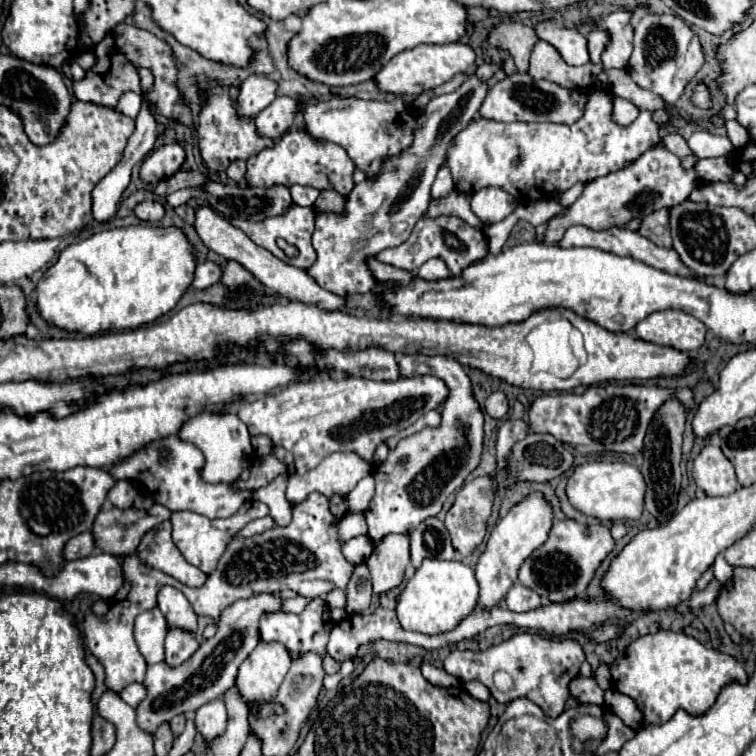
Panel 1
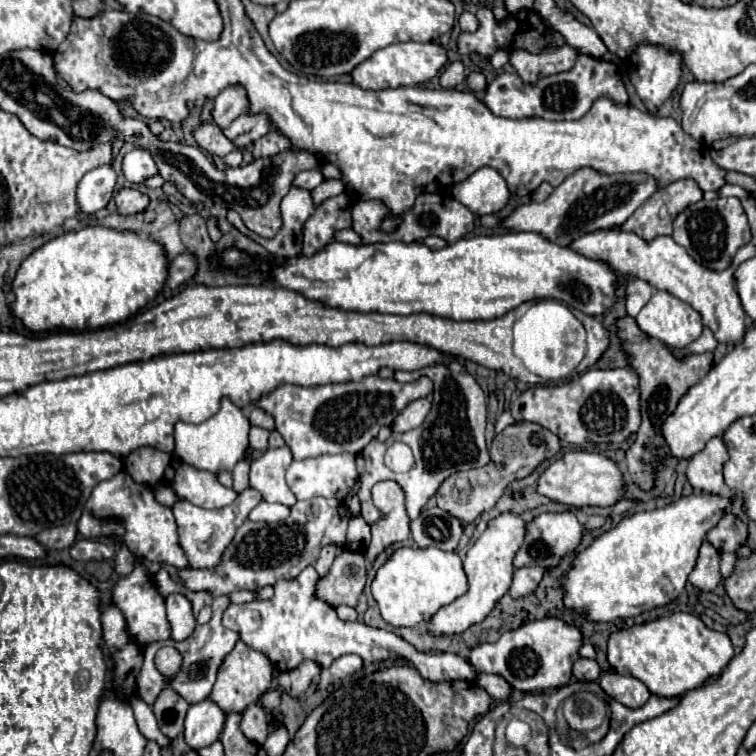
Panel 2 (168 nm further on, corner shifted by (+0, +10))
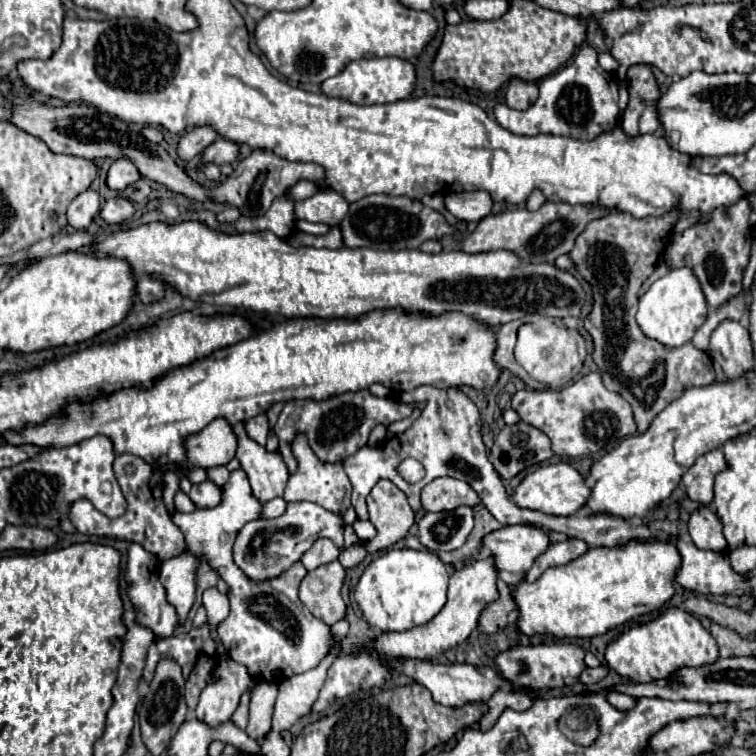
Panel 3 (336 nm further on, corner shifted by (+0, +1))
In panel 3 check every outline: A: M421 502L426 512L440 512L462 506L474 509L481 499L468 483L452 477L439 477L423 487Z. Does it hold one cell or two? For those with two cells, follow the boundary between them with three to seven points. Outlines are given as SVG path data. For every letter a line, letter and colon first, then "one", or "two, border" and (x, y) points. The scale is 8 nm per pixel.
A: one

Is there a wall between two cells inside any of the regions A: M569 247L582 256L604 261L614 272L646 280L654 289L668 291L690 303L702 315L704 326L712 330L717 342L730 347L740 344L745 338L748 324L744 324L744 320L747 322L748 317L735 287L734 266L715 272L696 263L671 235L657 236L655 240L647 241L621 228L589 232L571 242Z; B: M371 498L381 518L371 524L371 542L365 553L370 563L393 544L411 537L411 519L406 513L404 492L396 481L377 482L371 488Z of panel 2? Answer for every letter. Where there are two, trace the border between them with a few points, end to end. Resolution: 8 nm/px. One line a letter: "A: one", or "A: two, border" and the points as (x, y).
A: one
B: one

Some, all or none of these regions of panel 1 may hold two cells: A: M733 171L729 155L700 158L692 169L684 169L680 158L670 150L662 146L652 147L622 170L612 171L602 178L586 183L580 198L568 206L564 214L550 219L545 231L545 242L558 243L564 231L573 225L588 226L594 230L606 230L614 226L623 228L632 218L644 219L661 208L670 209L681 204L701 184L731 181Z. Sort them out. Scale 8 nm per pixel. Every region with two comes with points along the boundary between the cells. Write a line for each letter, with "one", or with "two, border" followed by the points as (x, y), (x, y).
A: one

